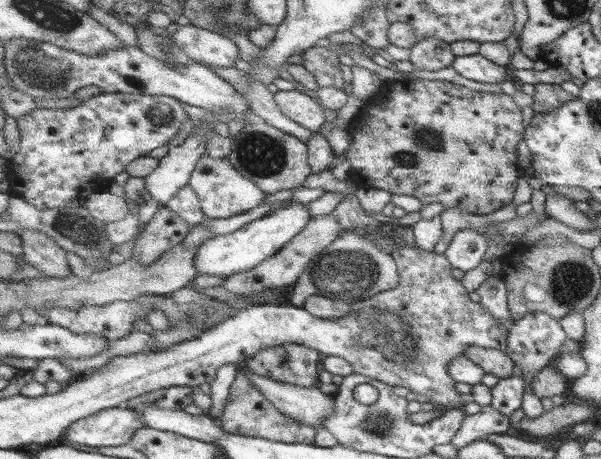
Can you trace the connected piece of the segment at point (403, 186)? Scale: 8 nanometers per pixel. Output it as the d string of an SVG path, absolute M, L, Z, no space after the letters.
M413 78L409 81L402 79L401 82L395 84L387 84L381 92L375 95L375 98L369 99L357 118L351 123L349 127L352 135L351 146L341 154L340 159L334 159L330 164L329 171L331 171L337 164L341 164L344 160L344 155L347 156L351 164L351 171L349 180L358 186L358 189L377 188L389 192L391 195L409 195L421 201L423 206L441 203L446 209L461 209L472 215L487 215L511 204L515 198L515 188L517 188L517 180L519 180L519 170L517 170L517 144L524 136L523 118L521 118L521 110L519 106L513 102L511 95L506 93L486 93L484 91L467 90L467 87L455 86L455 83L441 82L441 80L427 80Z

